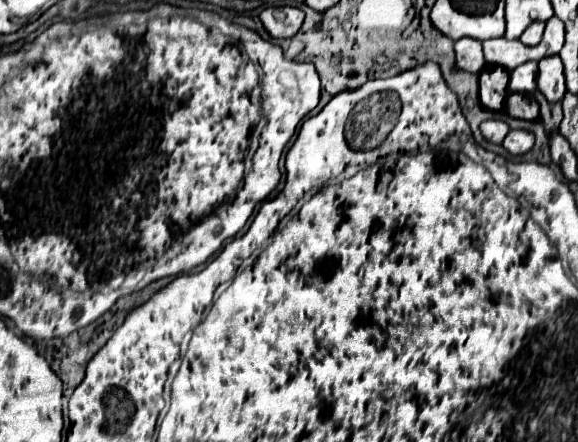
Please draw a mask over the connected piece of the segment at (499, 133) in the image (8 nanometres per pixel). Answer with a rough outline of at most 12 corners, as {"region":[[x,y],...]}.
{"region":[[486,120],[480,126],[488,142],[502,144],[508,124],[502,120]]}

